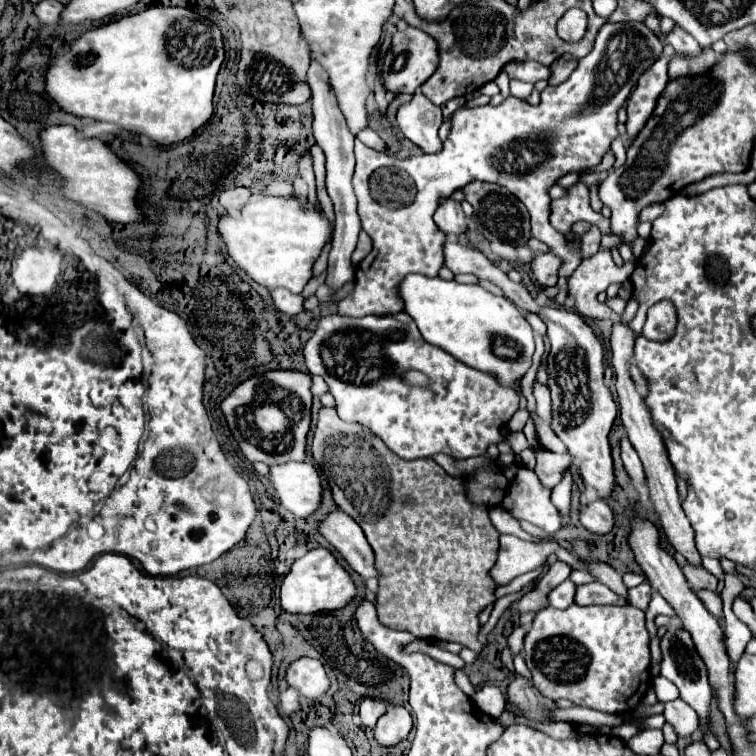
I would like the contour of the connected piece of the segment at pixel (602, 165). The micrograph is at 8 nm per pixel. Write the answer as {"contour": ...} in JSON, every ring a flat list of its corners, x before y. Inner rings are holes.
{"contour":[[610,150,602,157,601,162,597,166,587,169,585,171,585,174,607,171,613,167,613,164,614,155,613,152]]}

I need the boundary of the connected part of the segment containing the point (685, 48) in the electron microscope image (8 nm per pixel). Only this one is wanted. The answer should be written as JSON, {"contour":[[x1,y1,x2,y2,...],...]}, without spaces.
{"contour":[[674,24,674,28,668,34,664,34,664,40,670,46,674,46,676,52,682,52,682,54,698,54,700,52,700,46,694,40,694,36,690,36,684,28,678,28,678,24]]}

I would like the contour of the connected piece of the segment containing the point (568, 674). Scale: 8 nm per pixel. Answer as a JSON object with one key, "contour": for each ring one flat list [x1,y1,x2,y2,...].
{"contour":[[578,606,566,610,542,608,536,614,530,632,524,640,524,660,532,672,534,686,548,698,568,698,578,706,610,712,630,714,652,684,650,676,650,636,644,624,644,612,634,606]]}

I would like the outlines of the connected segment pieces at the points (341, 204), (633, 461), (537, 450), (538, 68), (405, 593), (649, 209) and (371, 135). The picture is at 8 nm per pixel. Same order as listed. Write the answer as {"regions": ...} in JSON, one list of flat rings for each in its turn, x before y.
{"regions":[[[312,62,310,70,308,70,308,84,312,90,312,114,314,114,314,122,312,122,312,132,316,142,320,144,320,148,326,154,326,188,328,188,328,196,332,198,334,204,334,212,336,212,336,224,334,224,334,240,332,240,332,250,328,256,328,278,326,284,332,288,340,288,344,282,354,278,354,268,350,264,350,254,356,248,356,240,358,240,358,232,360,228,360,218,356,212,356,196,352,190,352,174,354,174,354,136,346,124,344,114,338,108,334,90,330,86,328,74,322,70,320,64]],[[622,436,620,440,620,450,622,450,622,462,626,472,630,474,630,478,644,478,644,470,642,470,642,462,634,450,634,446,630,444,630,440,626,436]],[[532,418,524,426,524,434,526,434,526,438,530,442,530,448,534,450,536,460,538,460,536,466,534,466,536,476,542,480,542,484,546,488,554,488,558,484,558,480,562,480,562,472,572,466,574,456,570,456,570,454,556,454,556,452,546,450,538,442,538,434,536,434,536,426,534,426]],[[510,62,504,66,506,74,510,80,522,80,522,82,538,82,538,80,548,80,550,68,542,66,538,62]],[[322,406,318,410,318,424,316,424,316,432,314,432,314,440,312,440,312,458,318,464,318,468,324,472,334,502,338,504,340,510,344,510,348,516,352,516,360,528,364,530,368,544,374,550,374,558,376,558,376,570,378,570,378,592,376,592,376,612,378,612,378,620,382,620,382,624,386,624,388,628,394,630,406,630,416,638,426,638,426,640,446,640,446,642,458,642,466,648,470,648,477,655,480,655,484,649,484,644,478,642,478,630,480,630,480,622,478,622,478,612,486,606,492,604,494,598,494,590,496,584,494,580,488,576,488,570,494,566,496,556,498,556,498,530,492,526,488,512,482,504,476,504,468,498,468,480,466,478,452,478,448,476,432,458,424,458,424,460,402,460,398,458,394,452,390,452,390,448,386,448,386,444,374,436,374,432,370,432,368,428,364,428,362,424,350,424,344,422,336,408,326,408]],[[652,204,652,206,646,206,642,212,640,212,640,222,644,220,656,220,660,214,664,212,664,204]],[[364,128,364,130,360,130,358,132,358,138,364,142,364,144,368,144,370,148,376,148,376,150,384,150,384,142,378,138,378,134,376,132,372,132,370,128]]]}

